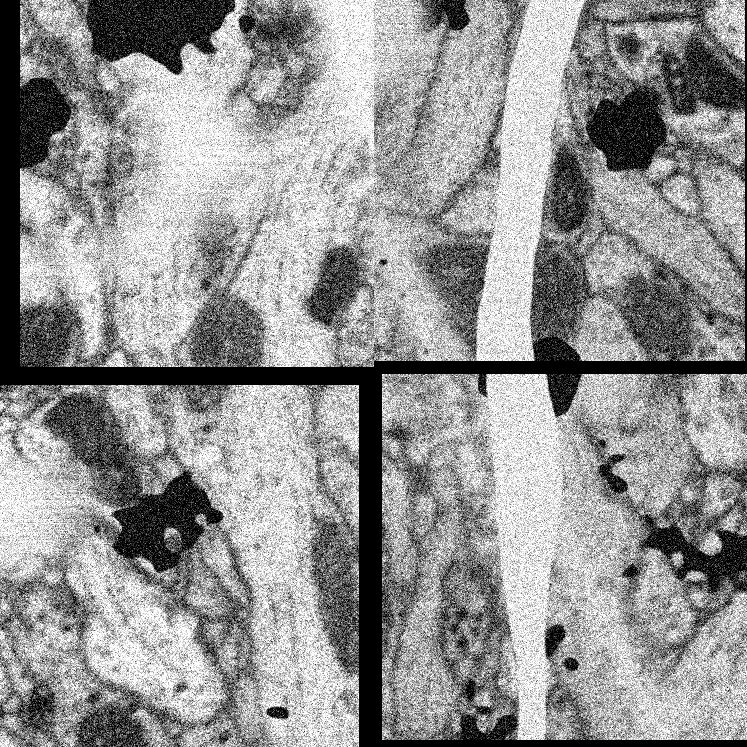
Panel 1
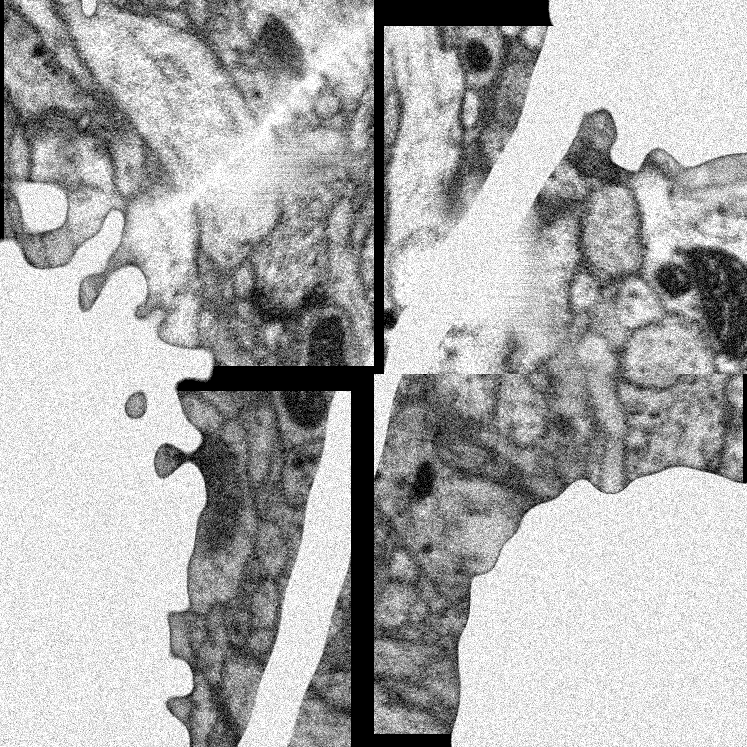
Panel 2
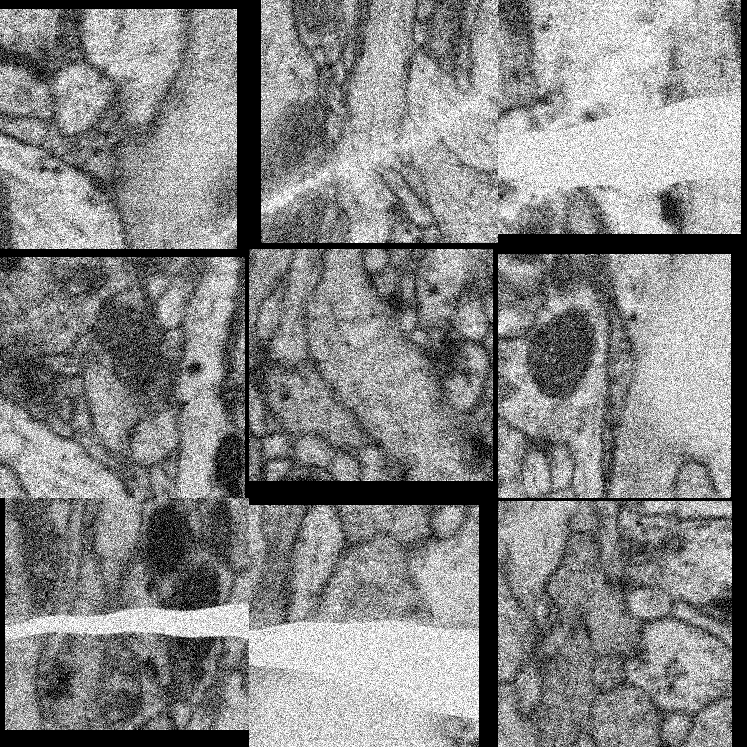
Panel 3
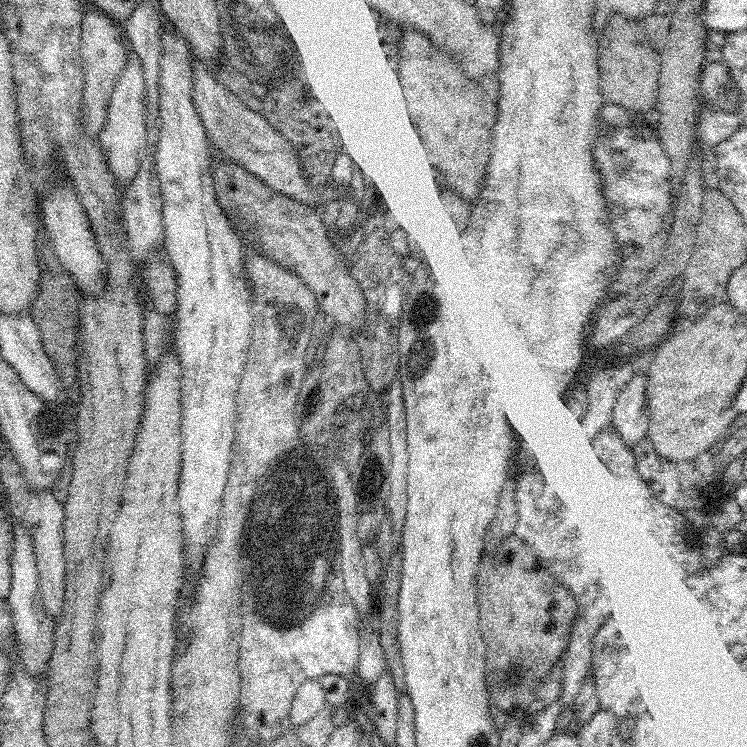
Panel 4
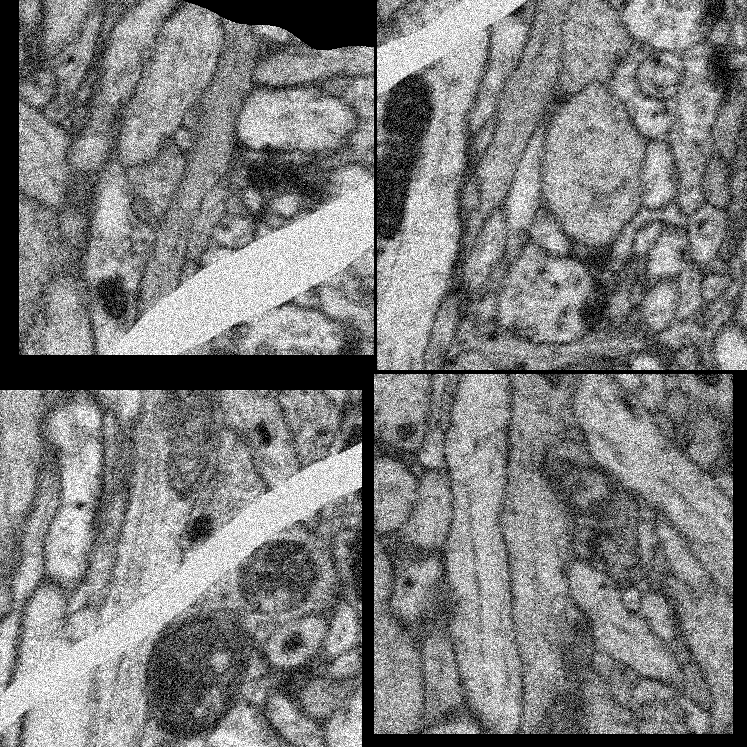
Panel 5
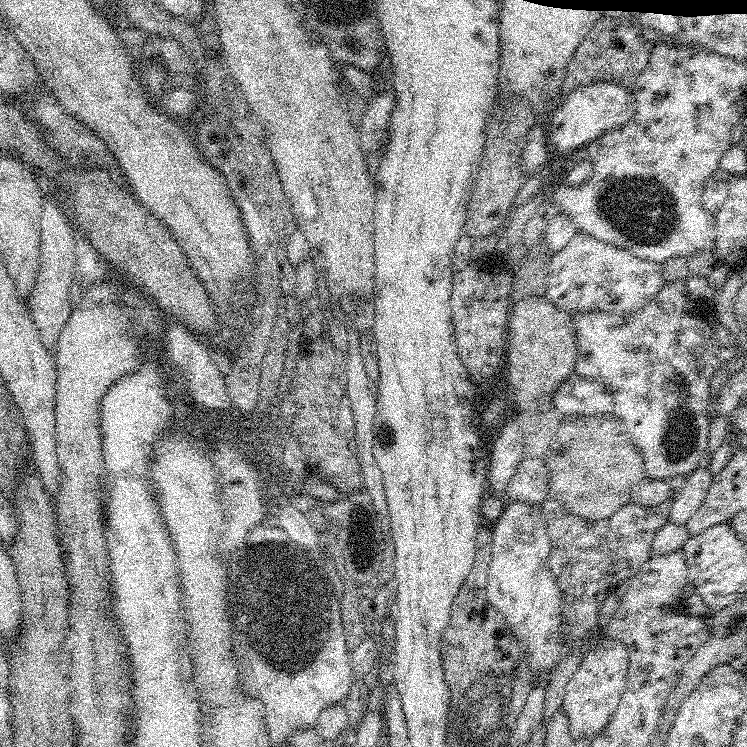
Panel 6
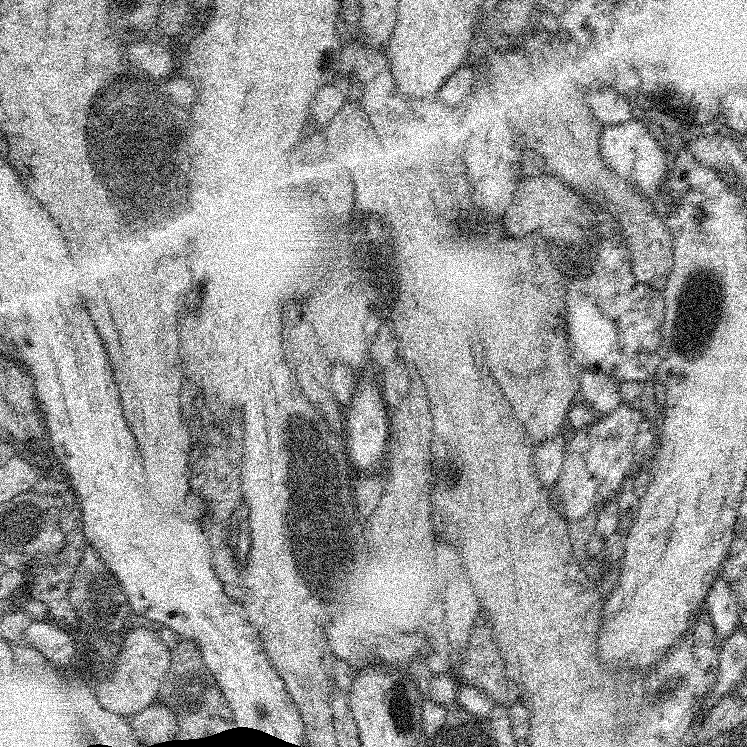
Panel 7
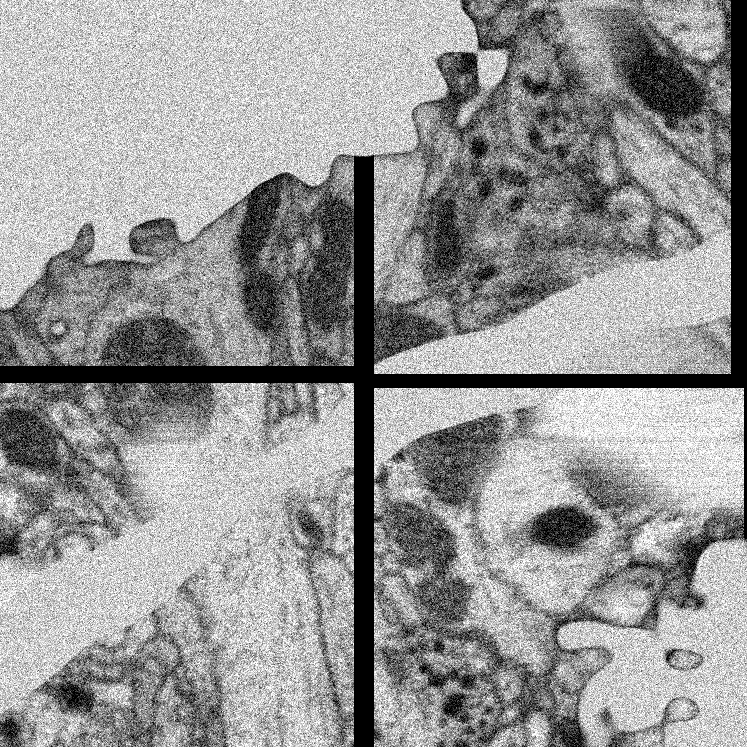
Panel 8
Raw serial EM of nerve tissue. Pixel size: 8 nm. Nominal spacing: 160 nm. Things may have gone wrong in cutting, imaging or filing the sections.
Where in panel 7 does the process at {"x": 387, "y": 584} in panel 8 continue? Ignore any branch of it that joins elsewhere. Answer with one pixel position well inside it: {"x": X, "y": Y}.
{"x": 400, "y": 545}

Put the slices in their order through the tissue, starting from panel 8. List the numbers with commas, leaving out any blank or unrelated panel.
8, 1, 7, 3, 5, 4, 6, 2

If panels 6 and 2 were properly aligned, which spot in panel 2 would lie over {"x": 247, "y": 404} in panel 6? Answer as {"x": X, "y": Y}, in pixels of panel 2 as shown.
{"x": 221, "y": 247}

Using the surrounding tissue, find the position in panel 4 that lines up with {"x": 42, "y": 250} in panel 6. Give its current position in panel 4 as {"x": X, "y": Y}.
{"x": 112, "y": 145}

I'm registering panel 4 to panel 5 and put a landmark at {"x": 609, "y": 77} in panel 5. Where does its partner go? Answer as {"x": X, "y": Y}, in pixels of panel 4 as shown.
{"x": 735, "y": 290}

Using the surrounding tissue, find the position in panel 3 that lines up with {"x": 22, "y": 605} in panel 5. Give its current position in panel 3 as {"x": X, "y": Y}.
{"x": 613, "y": 318}

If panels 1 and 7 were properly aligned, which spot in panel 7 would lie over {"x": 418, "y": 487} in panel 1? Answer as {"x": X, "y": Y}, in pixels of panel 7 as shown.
{"x": 369, "y": 439}

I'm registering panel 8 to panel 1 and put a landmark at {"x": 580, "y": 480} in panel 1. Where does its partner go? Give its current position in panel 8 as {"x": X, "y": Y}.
{"x": 490, "y": 583}

